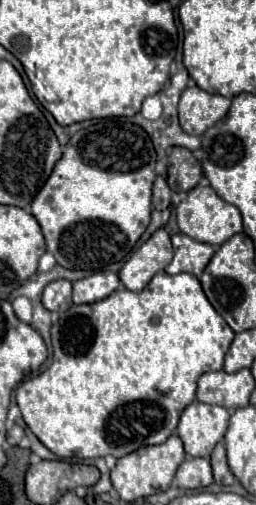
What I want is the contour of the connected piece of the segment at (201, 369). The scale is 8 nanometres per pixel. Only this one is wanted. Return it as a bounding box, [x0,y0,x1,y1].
[16,272,234,458]

